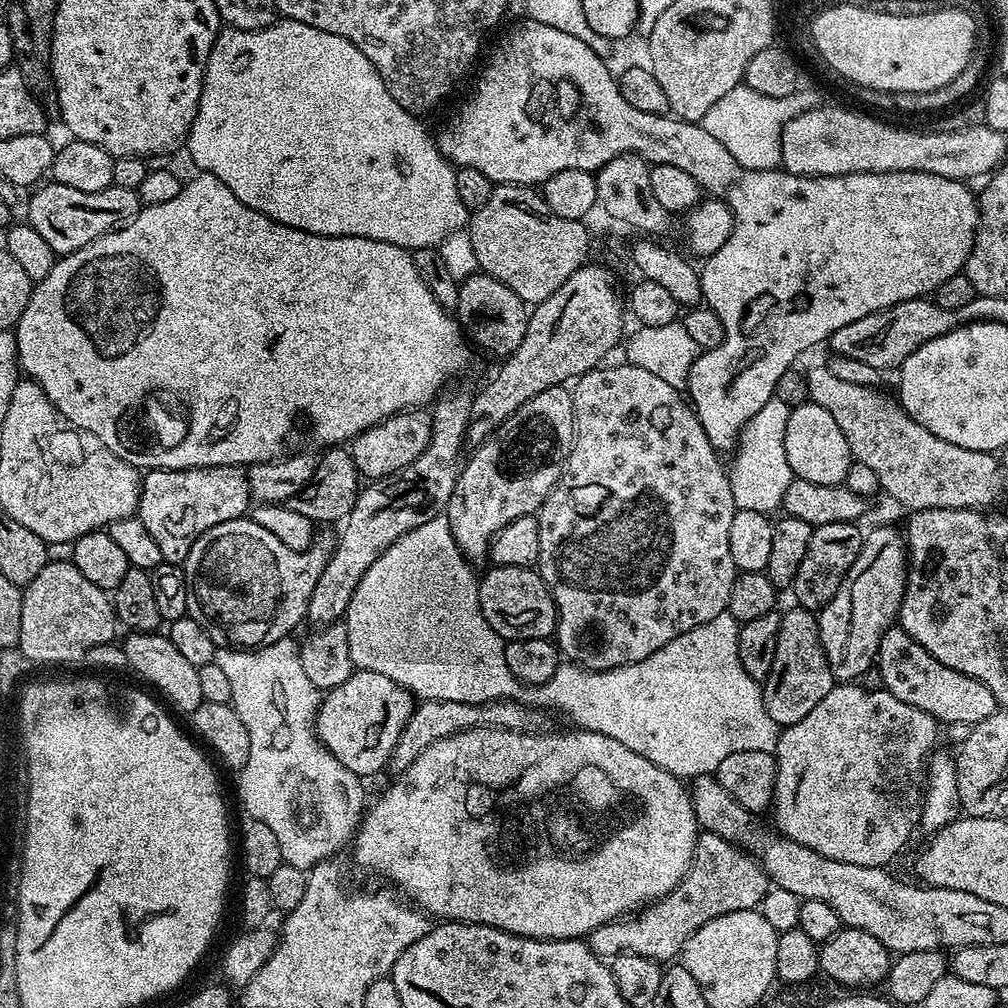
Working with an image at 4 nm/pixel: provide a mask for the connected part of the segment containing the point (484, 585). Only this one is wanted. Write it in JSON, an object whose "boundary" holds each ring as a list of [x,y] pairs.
{"boundary":[[[502,566],[489,567],[485,576],[478,580],[480,609],[486,622],[505,641],[526,638],[549,639],[556,631],[556,603],[535,567]]]}

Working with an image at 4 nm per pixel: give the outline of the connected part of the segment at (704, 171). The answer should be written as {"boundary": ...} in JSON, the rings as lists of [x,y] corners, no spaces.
{"boundary":[[[531,18],[525,19],[525,24],[520,24],[517,28],[512,28],[496,45],[492,48],[492,53],[488,56],[488,61],[484,64],[484,69],[480,72],[480,77],[476,80],[476,85],[472,88],[472,93],[469,94],[468,100],[464,100],[460,104],[460,109],[452,116],[452,121],[441,130],[440,136],[438,135],[438,147],[447,158],[452,161],[456,168],[473,168],[474,170],[482,170],[482,174],[486,174],[486,178],[492,180],[493,185],[497,184],[523,184],[525,186],[540,186],[544,181],[549,180],[554,174],[558,174],[558,170],[586,170],[587,172],[595,173],[597,168],[602,167],[606,162],[610,162],[616,156],[621,156],[627,152],[632,152],[636,156],[642,157],[648,161],[649,165],[665,164],[666,166],[678,166],[678,170],[686,170],[686,174],[690,174],[694,178],[694,182],[702,189],[709,197],[717,200],[723,200],[728,204],[730,211],[733,214],[733,230],[728,238],[726,238],[725,244],[716,253],[710,255],[703,261],[702,267],[699,269],[700,281],[702,282],[702,292],[704,294],[703,303],[710,308],[714,314],[721,319],[722,326],[725,328],[725,340],[716,349],[710,349],[708,351],[701,351],[696,357],[696,363],[692,365],[689,370],[688,380],[686,385],[687,395],[690,397],[690,403],[696,413],[696,416],[702,422],[702,430],[706,430],[706,434],[710,438],[710,442],[718,450],[725,450],[724,448],[730,448],[730,450],[737,447],[737,439],[740,432],[747,423],[750,422],[755,415],[758,414],[767,402],[776,395],[776,383],[778,378],[782,378],[782,374],[786,374],[788,368],[793,367],[797,362],[796,359],[803,354],[807,348],[812,348],[815,344],[820,344],[831,338],[835,332],[842,330],[842,326],[846,326],[850,322],[858,322],[858,318],[866,318],[866,314],[874,314],[878,310],[883,308],[889,308],[894,306],[898,302],[906,302],[907,300],[919,300],[927,297],[929,294],[935,293],[938,286],[942,286],[942,282],[946,282],[946,278],[954,278],[961,275],[964,270],[964,263],[968,261],[968,256],[972,253],[972,247],[976,241],[976,230],[980,227],[980,206],[977,197],[974,195],[971,188],[967,183],[962,180],[951,180],[950,178],[942,178],[938,174],[933,172],[913,172],[911,170],[897,170],[894,172],[841,172],[839,174],[829,174],[826,176],[799,176],[798,174],[790,174],[783,170],[777,170],[776,168],[767,168],[766,170],[750,170],[749,168],[743,168],[738,162],[734,162],[734,158],[726,146],[722,146],[722,142],[718,142],[718,138],[714,138],[714,134],[710,134],[704,129],[703,123],[693,122],[691,120],[681,120],[671,114],[661,114],[655,116],[654,114],[646,114],[642,110],[638,110],[634,106],[630,106],[630,102],[626,102],[626,98],[622,98],[620,93],[620,85],[617,77],[612,76],[612,72],[607,68],[605,57],[598,55],[594,50],[590,50],[590,46],[586,46],[586,42],[582,42],[578,38],[574,38],[574,34],[566,34],[563,30],[554,30],[554,26],[546,26],[542,22],[533,20]]]}

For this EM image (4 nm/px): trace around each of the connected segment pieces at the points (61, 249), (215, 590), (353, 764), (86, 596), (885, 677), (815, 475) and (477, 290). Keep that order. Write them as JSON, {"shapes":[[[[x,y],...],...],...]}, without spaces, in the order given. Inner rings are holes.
{"shapes":[[[[48,182],[37,187],[32,194],[28,200],[27,223],[38,230],[38,234],[42,234],[42,238],[46,238],[46,243],[58,254],[77,252],[79,248],[86,247],[98,237],[131,220],[140,213],[142,207],[139,191],[115,186],[101,192],[87,192]]],[[[250,518],[222,522],[206,530],[206,534],[194,542],[190,554],[183,562],[188,615],[194,618],[194,622],[201,624],[220,646],[251,650],[291,637],[292,631],[300,623],[305,623],[310,594],[314,594],[314,586],[318,586],[318,578],[328,564],[329,555],[330,540],[324,536],[317,535],[312,547],[299,552],[290,550],[290,546],[282,546],[282,542],[278,542],[270,530],[262,530],[262,526]]],[[[356,670],[350,678],[346,678],[346,682],[342,682],[342,686],[327,689],[323,693],[320,709],[316,711],[316,738],[324,745],[326,751],[334,754],[338,762],[342,762],[342,766],[346,766],[346,770],[350,770],[355,776],[367,778],[374,775],[387,760],[389,763],[393,759],[396,743],[406,722],[412,717],[413,707],[412,693],[398,682],[386,678],[386,674]]],[[[48,563],[45,568],[23,589],[22,630],[20,631],[20,650],[29,662],[37,660],[40,664],[68,664],[71,660],[83,661],[90,646],[113,643],[112,636],[118,629],[116,612],[112,609],[109,593],[94,586],[72,563]]],[[[891,626],[881,634],[874,664],[877,669],[880,667],[883,691],[894,694],[894,698],[898,698],[898,702],[906,702],[906,706],[914,706],[930,714],[941,725],[971,726],[982,722],[982,718],[990,718],[990,714],[998,710],[994,694],[985,684],[958,670],[950,670],[950,666],[942,666],[934,654],[914,642],[902,627]]],[[[799,404],[791,409],[785,430],[786,460],[790,464],[793,477],[818,486],[843,485],[848,479],[848,471],[854,462],[852,451],[846,442],[846,434],[838,430],[838,422],[822,406]]],[[[479,270],[473,271],[473,276],[459,281],[458,302],[454,312],[461,325],[466,329],[467,335],[474,341],[477,349],[485,348],[492,356],[507,358],[522,346],[522,338],[526,338],[528,325],[529,305],[524,303],[510,286],[502,286],[498,278],[488,276]]]]}

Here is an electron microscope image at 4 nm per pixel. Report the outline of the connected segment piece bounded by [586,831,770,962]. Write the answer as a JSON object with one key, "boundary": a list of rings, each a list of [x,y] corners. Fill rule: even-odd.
{"boundary":[[[701,831],[696,838],[696,852],[692,855],[688,873],[678,882],[678,886],[674,886],[674,890],[670,890],[670,894],[666,894],[661,900],[652,901],[627,918],[611,920],[609,924],[598,926],[588,933],[586,943],[590,951],[601,958],[611,958],[627,951],[657,962],[672,962],[683,953],[689,938],[698,930],[702,930],[706,922],[714,922],[714,918],[722,918],[722,914],[759,909],[760,899],[768,893],[769,887],[770,881],[764,869],[743,848],[718,834]]]}

